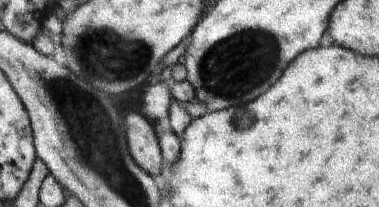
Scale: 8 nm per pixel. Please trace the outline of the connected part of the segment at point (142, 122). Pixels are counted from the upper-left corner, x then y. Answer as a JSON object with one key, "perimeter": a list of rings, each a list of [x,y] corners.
{"perimeter":[[[130,113],[126,117],[126,138],[134,162],[150,176],[160,176],[164,155],[153,123],[142,113]]]}

